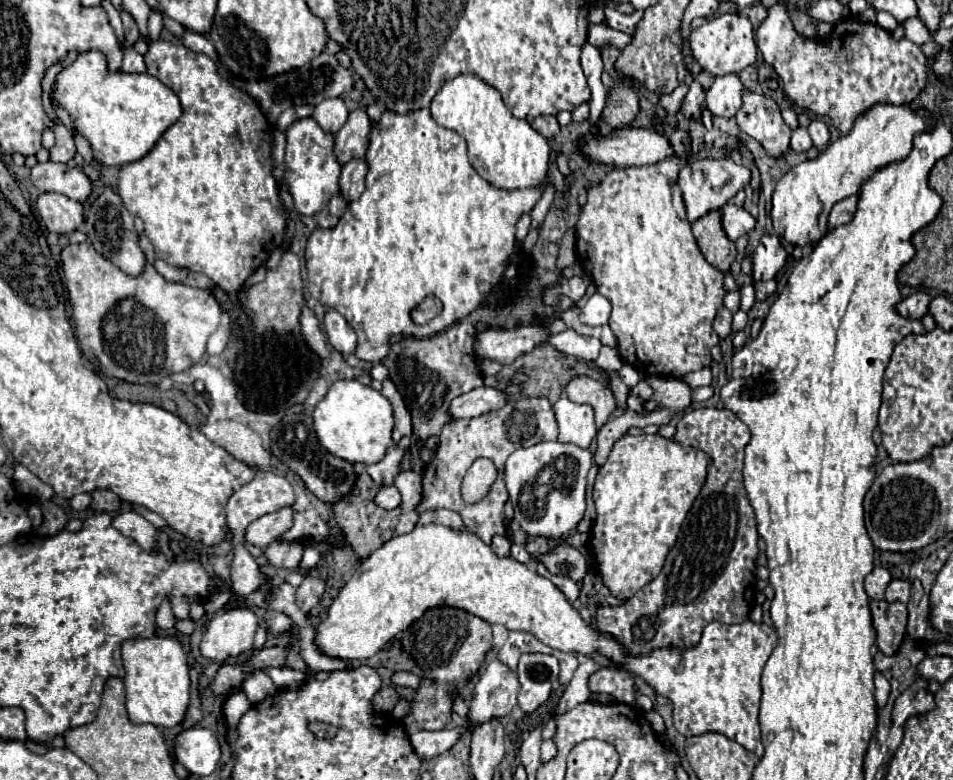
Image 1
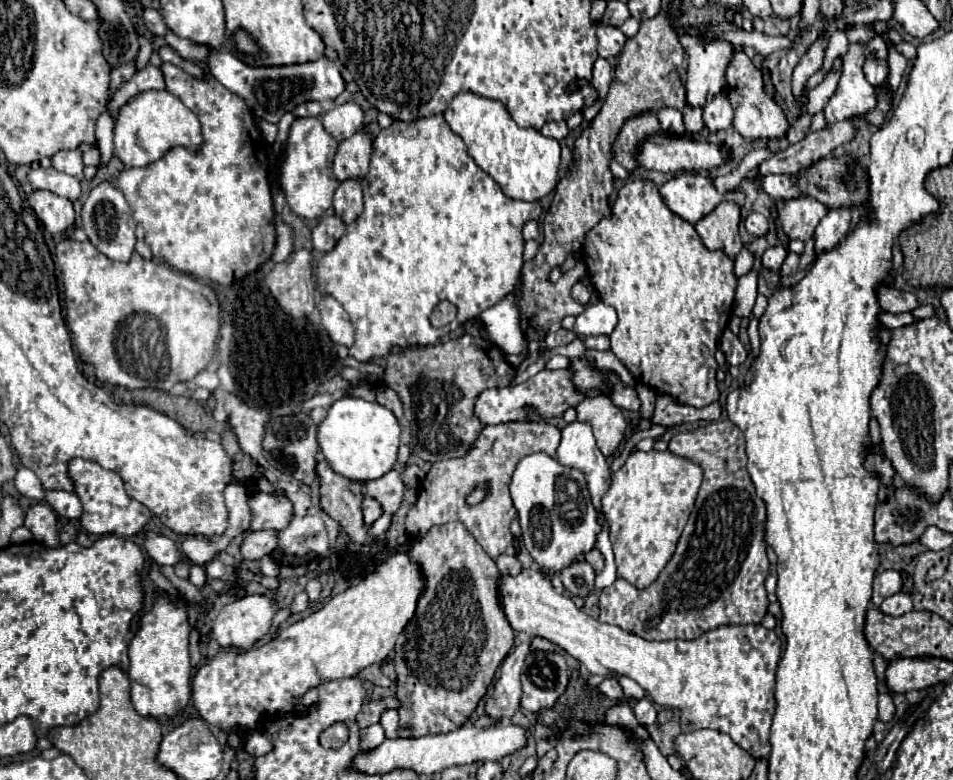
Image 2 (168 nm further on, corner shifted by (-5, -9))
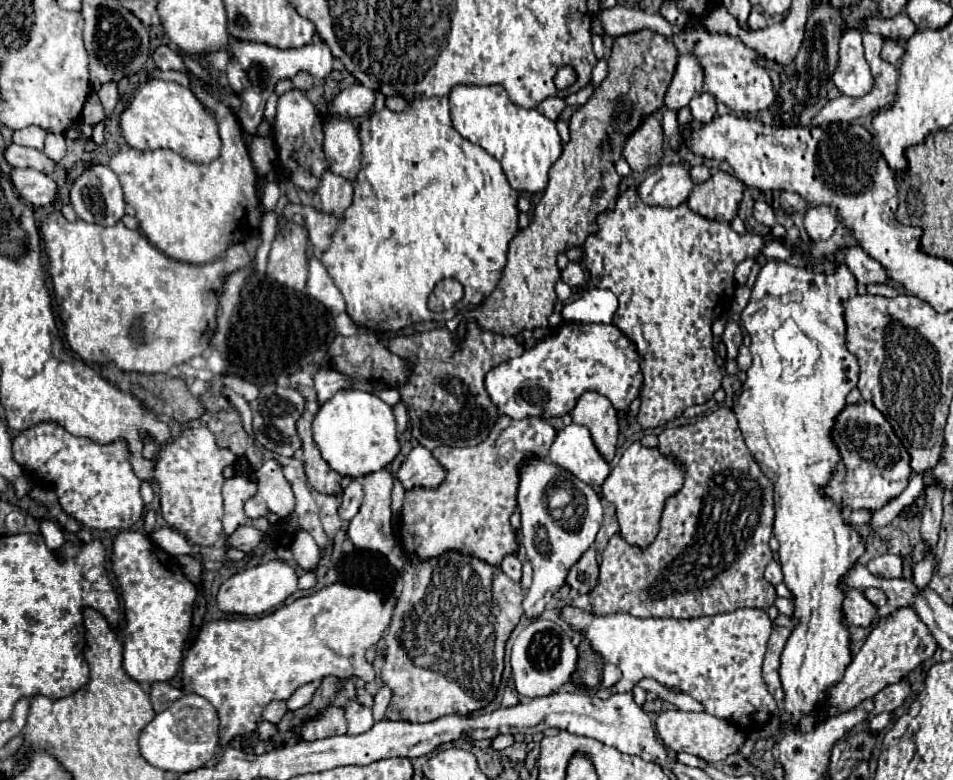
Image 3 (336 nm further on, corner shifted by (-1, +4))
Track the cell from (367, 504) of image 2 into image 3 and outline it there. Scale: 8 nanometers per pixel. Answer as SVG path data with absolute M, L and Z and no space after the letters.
M352 481L352 483L342 491L342 505L340 505L340 509L338 509L340 517L342 517L344 521L350 521L350 519L356 515L356 511L360 509L362 501L364 501L364 493L362 493L360 483Z

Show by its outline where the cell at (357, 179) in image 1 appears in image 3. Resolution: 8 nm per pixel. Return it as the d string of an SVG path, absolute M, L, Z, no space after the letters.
M326 171L322 175L320 187L318 187L322 211L326 211L330 215L338 215L338 219L340 219L352 203L352 193L354 193L352 181L344 179L340 175L334 175L330 171Z

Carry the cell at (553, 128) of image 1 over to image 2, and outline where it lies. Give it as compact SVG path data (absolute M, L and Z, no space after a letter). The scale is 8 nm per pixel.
M548 122L542 126L540 130L544 136L550 136L550 138L556 138L556 140L562 140L566 134L568 134L568 126L566 122Z

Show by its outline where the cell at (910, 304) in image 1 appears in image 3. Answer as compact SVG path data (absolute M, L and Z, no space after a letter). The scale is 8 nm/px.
M860 247L844 249L836 255L836 259L844 261L848 265L848 269L854 273L856 281L862 285L870 285L870 283L884 285L890 281L886 269L876 259L872 259L868 253L864 253Z

